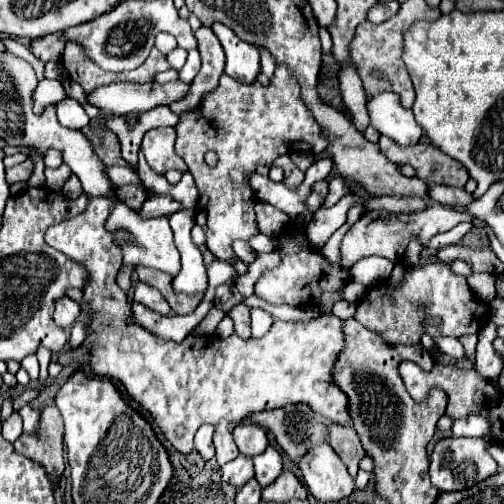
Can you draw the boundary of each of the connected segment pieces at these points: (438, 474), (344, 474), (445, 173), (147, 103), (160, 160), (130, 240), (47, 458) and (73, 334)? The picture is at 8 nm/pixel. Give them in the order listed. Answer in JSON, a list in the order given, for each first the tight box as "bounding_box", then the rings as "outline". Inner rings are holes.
[{"bounding_box":[431,438,497,492],"outline":[[[441,438],[435,444],[435,450],[431,454],[431,482],[437,486],[441,492],[455,492],[455,490],[465,490],[473,486],[475,482],[481,482],[497,472],[497,462],[491,458],[487,452],[487,444],[483,438]]]},{"bounding_box":[297,442,355,502],"outline":[[[329,442],[311,446],[297,466],[307,490],[321,502],[339,502],[349,498],[355,488],[353,478]]]},{"bounding_box":[381,136,469,188],"outline":[[[381,136],[381,152],[397,164],[409,164],[415,168],[417,178],[425,184],[445,184],[463,188],[469,180],[469,174],[463,164],[449,158],[431,142],[417,142],[413,146],[399,146],[391,138]]]},{"bounding_box":[85,80,189,114],"outline":[[[175,80],[167,84],[145,82],[145,84],[131,84],[131,82],[115,82],[109,86],[99,86],[93,92],[85,94],[87,102],[103,112],[109,114],[139,114],[149,112],[157,106],[169,106],[185,98],[189,92],[189,84]]]},{"bounding_box":[143,128,185,174],"outline":[[[155,128],[143,138],[145,158],[159,174],[165,174],[167,170],[185,172],[185,162],[175,154],[175,136],[175,128]]]},{"bounding_box":[105,198,181,276],"outline":[[[119,198],[115,200],[111,214],[105,222],[105,228],[109,232],[127,232],[127,242],[121,246],[123,248],[123,264],[129,266],[149,266],[149,268],[157,268],[163,272],[169,272],[173,276],[179,274],[181,270],[181,258],[179,258],[179,250],[173,242],[173,230],[169,226],[169,218],[141,218],[137,212],[133,212],[125,202],[121,202]]]},{"bounding_box":[15,406,65,480],"outline":[[[47,406],[41,412],[39,426],[31,434],[23,434],[15,442],[15,450],[33,462],[41,464],[47,472],[47,478],[57,480],[63,476],[65,458],[63,458],[63,418],[55,406]]]},{"bounding_box":[69,320,85,348],"outline":[[[77,320],[69,332],[69,344],[71,348],[79,348],[83,340],[85,340],[85,320]]]}]

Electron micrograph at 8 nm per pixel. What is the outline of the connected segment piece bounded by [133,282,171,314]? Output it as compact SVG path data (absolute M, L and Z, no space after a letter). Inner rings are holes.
M137 282L135 286L135 292L133 292L133 302L139 302L159 314L169 314L171 308L169 304L165 302L165 298L161 296L159 290L153 290L153 286L145 284L145 282Z

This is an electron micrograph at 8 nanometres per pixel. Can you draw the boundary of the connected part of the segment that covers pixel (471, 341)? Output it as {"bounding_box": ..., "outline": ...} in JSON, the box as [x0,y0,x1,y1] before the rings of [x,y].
{"bounding_box":[459,334,478,368],"outline":[[[476,334],[474,335],[463,335],[459,338],[465,353],[468,359],[473,363],[473,368],[475,367],[475,352],[476,352],[476,345],[478,342],[478,337]]]}

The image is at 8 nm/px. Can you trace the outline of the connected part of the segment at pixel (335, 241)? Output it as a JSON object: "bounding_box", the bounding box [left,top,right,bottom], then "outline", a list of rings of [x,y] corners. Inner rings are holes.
{"bounding_box":[320,224,351,263],"outline":[[[343,224],[339,229],[337,229],[329,238],[329,240],[325,243],[325,245],[320,248],[321,254],[329,260],[331,263],[335,263],[339,261],[340,252],[339,246],[341,245],[342,239],[347,234],[347,230],[349,230],[351,226],[349,224]]]}

